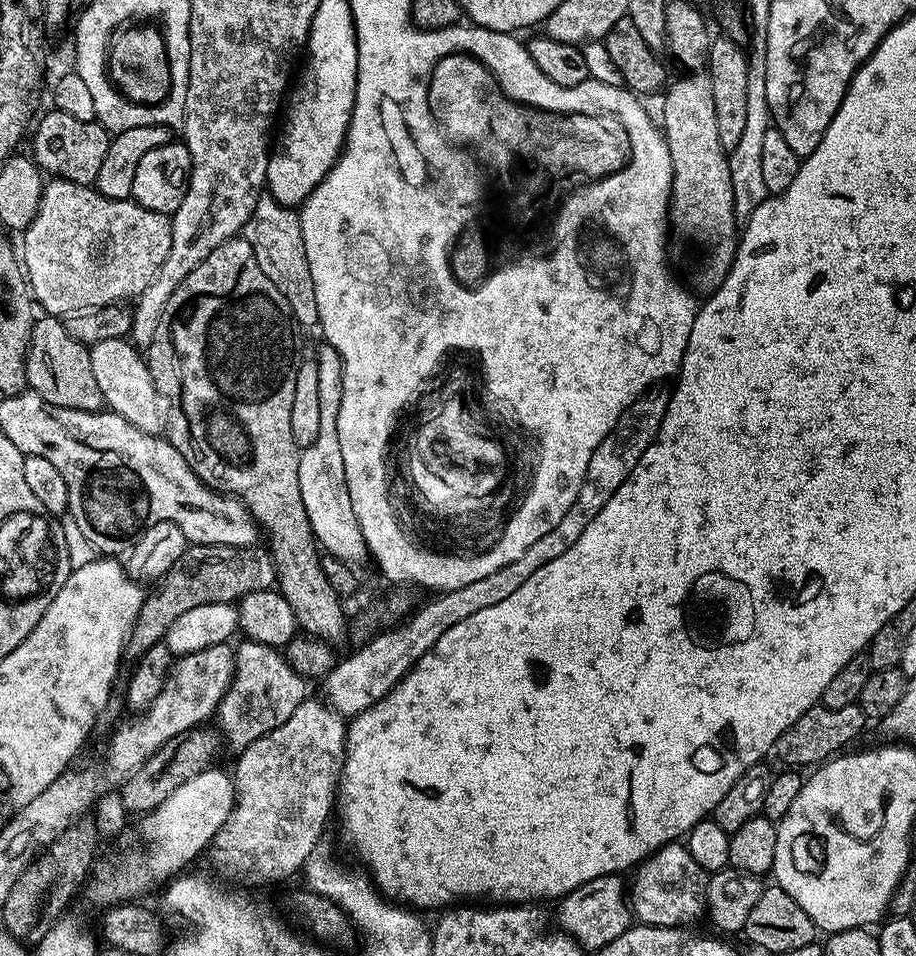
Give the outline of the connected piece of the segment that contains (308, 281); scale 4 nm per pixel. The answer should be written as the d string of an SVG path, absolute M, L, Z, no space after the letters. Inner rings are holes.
M262 194L250 218L241 228L241 235L250 242L262 274L277 286L289 302L297 325L303 329L317 327L320 315L314 290L318 284L310 275L312 266L311 261L306 258L305 243L302 242L299 213L289 205L278 203L272 196Z

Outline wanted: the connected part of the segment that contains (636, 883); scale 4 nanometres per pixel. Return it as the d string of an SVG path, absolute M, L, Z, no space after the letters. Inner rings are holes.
M683 843L665 844L653 856L636 865L631 876L630 911L639 923L659 928L679 928L705 915L706 874L702 866L694 862L690 850Z

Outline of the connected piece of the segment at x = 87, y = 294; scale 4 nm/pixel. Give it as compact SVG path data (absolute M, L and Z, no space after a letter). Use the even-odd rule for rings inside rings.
M52 178L45 183L44 193L40 199L38 210L30 222L30 226L23 229L24 252L22 248L22 267L28 278L28 286L32 289L32 295L35 303L44 307L43 311L49 316L67 317L69 314L75 314L85 310L103 310L119 305L121 302L135 301L140 296L150 282L158 274L162 262L166 262L166 254L170 254L170 242L172 241L172 221L169 217L163 216L161 212L146 210L143 206L129 198L126 200L115 200L106 198L101 192L97 192L95 187L87 184L75 184L69 180Z

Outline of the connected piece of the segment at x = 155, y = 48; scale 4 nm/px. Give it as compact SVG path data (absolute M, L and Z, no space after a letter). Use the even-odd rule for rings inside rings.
M132 22L121 27L108 46L107 73L112 87L130 102L161 104L172 89L170 62L163 31L152 22Z

